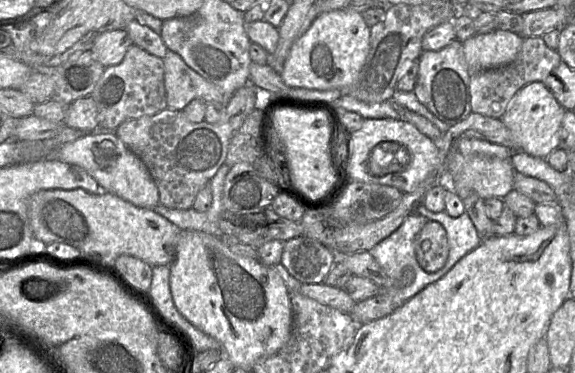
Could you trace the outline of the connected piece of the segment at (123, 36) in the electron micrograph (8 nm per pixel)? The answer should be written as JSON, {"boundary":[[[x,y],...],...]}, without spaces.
{"boundary":[[[125,29],[110,30],[98,35],[91,48],[94,58],[104,67],[119,64],[133,42]]]}

